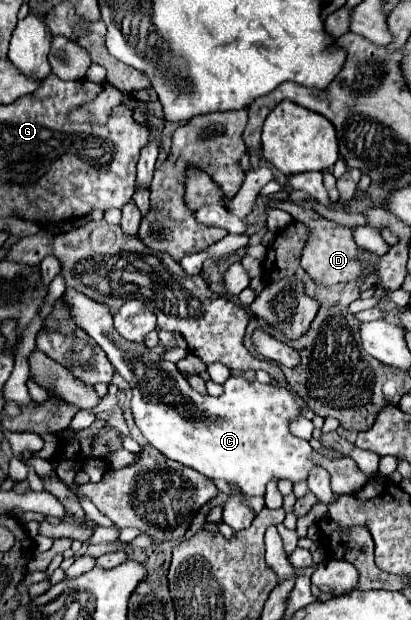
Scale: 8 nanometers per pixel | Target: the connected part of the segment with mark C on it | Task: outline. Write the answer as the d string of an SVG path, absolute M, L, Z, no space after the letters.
M66 290L64 296L70 304L72 318L100 344L116 372L130 382L136 426L166 458L194 468L210 480L234 482L248 496L264 496L270 480L290 480L292 484L304 482L312 468L318 466L312 460L314 448L310 442L290 432L290 422L302 416L302 408L288 388L276 382L262 384L258 380L246 380L244 376L230 376L224 382L222 396L200 394L190 388L176 364L160 360L156 350L120 338L114 332L110 308L76 290Z

